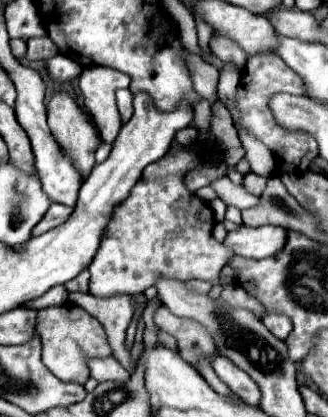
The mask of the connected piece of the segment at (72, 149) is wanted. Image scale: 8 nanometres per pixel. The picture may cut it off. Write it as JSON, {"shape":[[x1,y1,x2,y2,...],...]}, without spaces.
{"shape":[[59,92,51,98,47,112,49,128,63,154,73,162,79,174,87,178,95,164,95,150,101,142,97,130,75,104,75,100,65,92]]}

